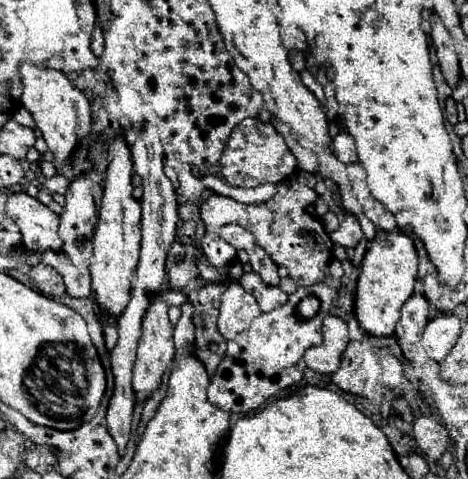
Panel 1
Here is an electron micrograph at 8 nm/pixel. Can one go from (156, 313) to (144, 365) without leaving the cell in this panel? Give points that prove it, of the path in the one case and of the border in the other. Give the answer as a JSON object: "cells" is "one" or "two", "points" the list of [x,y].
{"cells":"one","points":[[156,328],[158,345],[148,358],[140,364]]}

